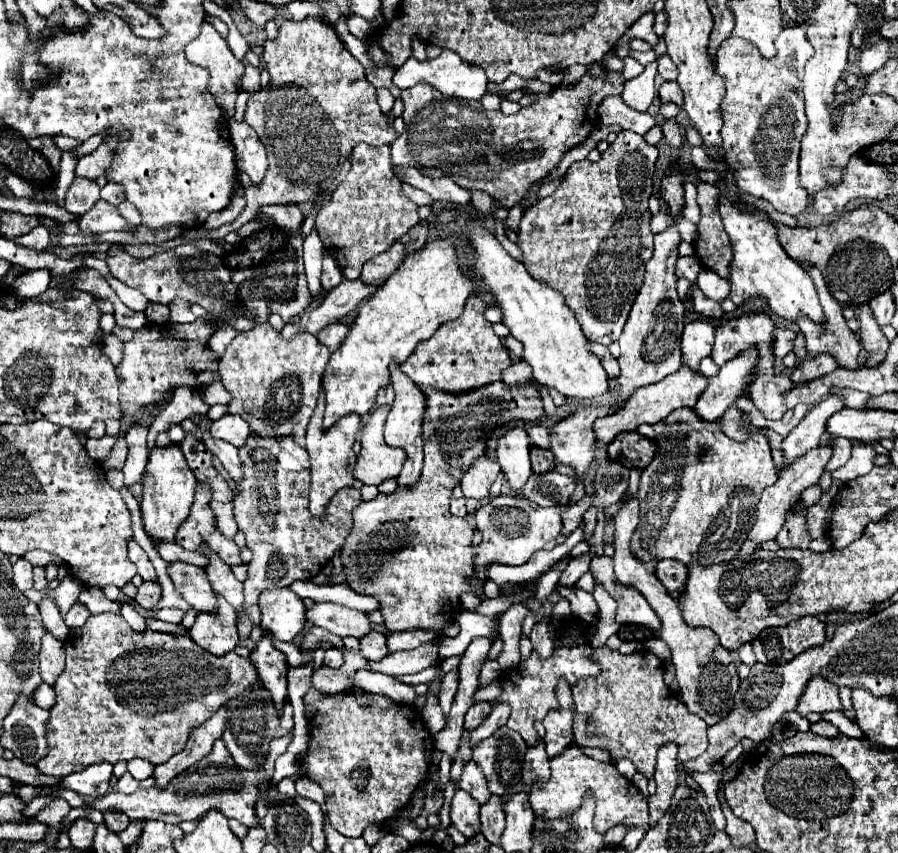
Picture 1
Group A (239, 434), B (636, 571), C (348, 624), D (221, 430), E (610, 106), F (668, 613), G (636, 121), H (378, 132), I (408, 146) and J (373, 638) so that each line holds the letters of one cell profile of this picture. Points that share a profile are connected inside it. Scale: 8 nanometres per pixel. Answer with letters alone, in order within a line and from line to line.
A D
B F
C
E G
H
I
J

